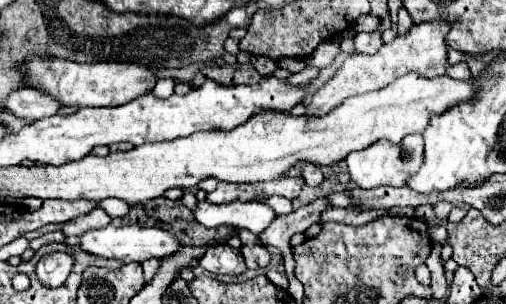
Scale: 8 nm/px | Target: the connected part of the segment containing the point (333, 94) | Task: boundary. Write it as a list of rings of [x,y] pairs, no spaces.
[[[425,21],[419,25],[413,25],[405,35],[395,37],[391,43],[385,43],[377,53],[373,55],[365,55],[365,53],[355,53],[353,57],[349,57],[343,67],[337,71],[337,75],[323,85],[311,99],[311,103],[307,105],[309,115],[313,117],[321,117],[327,115],[331,109],[335,109],[337,105],[343,103],[343,99],[359,95],[359,93],[369,93],[375,89],[383,89],[385,85],[389,85],[391,81],[395,81],[397,77],[415,71],[421,77],[439,77],[445,75],[447,69],[447,33],[451,29],[449,21]]]

